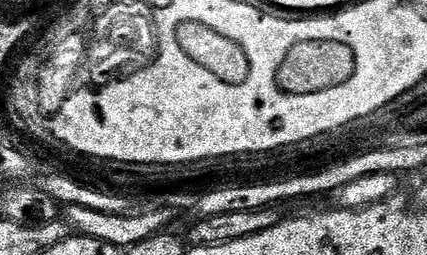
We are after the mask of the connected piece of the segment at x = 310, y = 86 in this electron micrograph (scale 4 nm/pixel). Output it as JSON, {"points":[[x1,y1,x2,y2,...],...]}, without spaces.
{"points":[[333,34,306,38,302,36,289,45,281,63,272,76,272,86,276,86,276,94,292,98,312,99,330,90,348,87,359,70,359,58,356,58,351,43,345,37,335,37]]}

